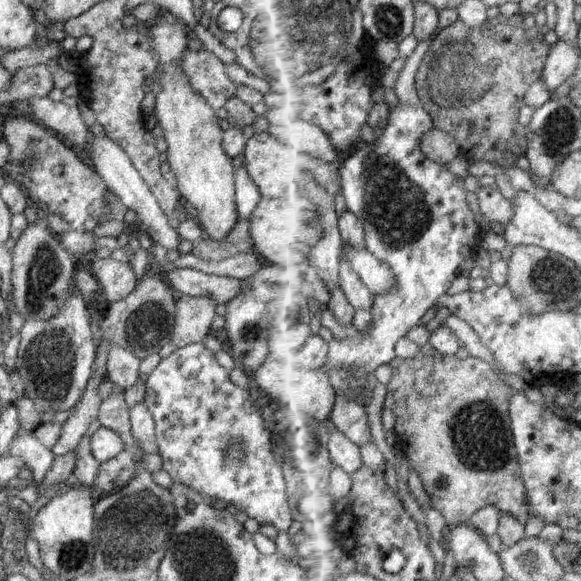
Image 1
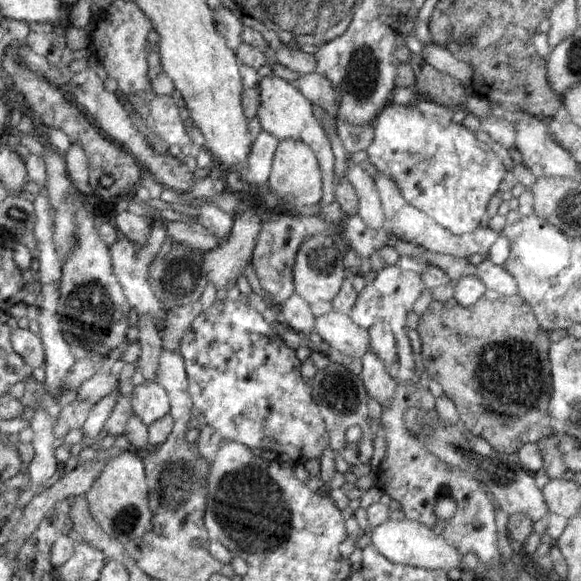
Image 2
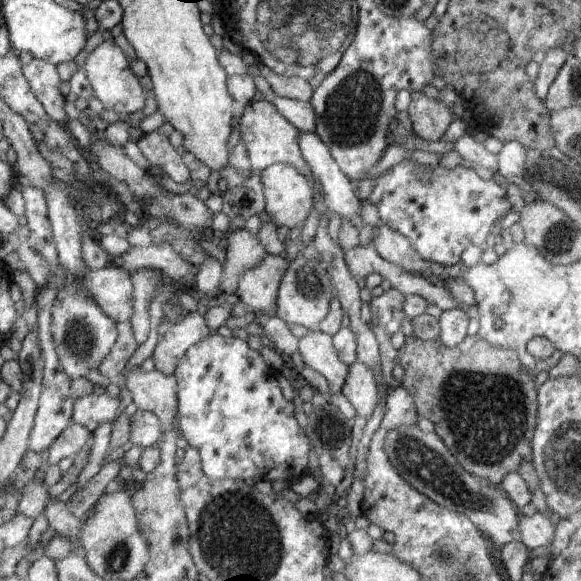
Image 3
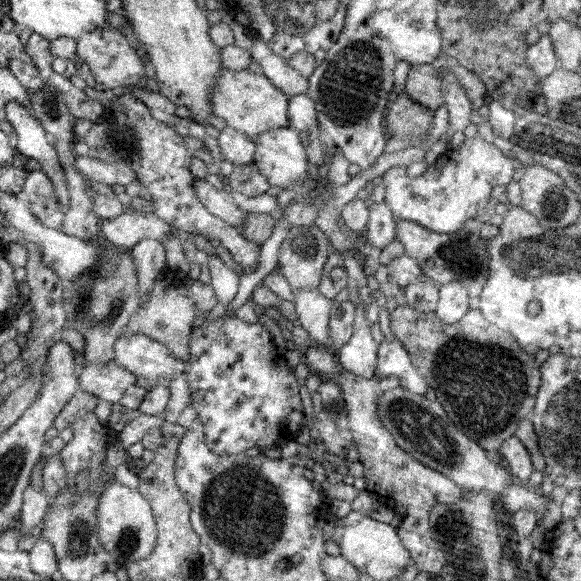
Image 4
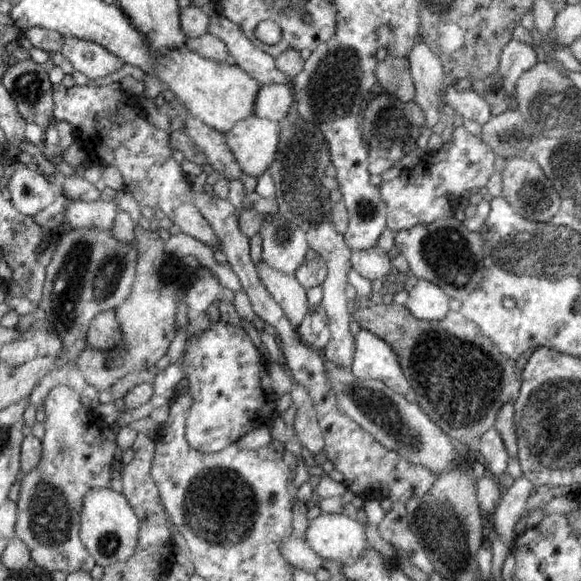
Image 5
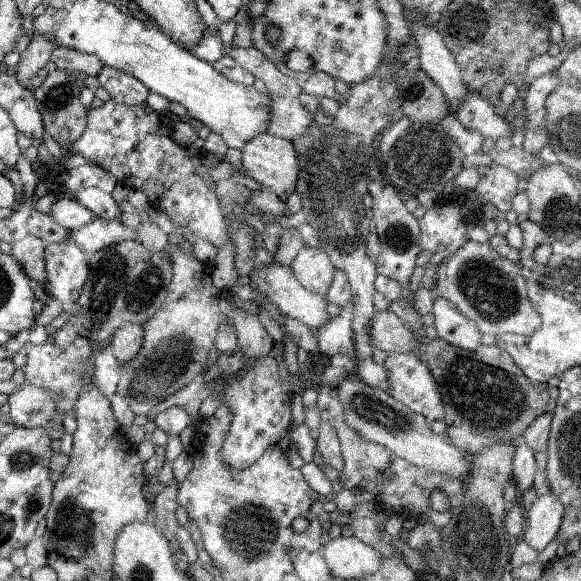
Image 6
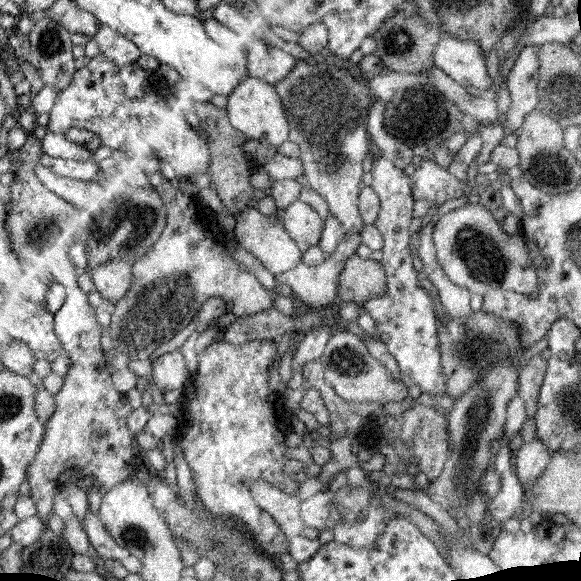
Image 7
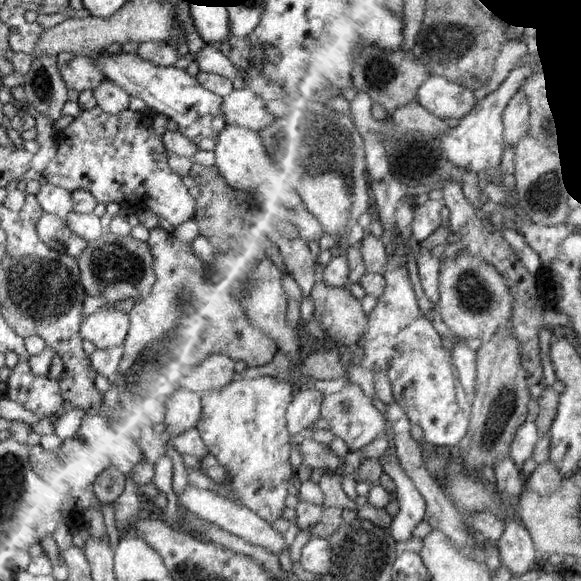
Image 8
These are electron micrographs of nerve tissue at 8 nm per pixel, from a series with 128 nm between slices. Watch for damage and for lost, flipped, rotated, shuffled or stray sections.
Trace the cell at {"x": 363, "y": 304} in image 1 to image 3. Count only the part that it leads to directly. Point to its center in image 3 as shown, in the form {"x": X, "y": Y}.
{"x": 340, "y": 195}

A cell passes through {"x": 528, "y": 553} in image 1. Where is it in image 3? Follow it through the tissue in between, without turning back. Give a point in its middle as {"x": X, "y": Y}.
{"x": 535, "y": 531}

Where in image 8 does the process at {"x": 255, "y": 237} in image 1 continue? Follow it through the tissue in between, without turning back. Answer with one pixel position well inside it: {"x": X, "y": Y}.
{"x": 243, "y": 160}

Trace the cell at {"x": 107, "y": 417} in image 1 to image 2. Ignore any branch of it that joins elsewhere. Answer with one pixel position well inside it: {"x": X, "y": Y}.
{"x": 151, "y": 346}

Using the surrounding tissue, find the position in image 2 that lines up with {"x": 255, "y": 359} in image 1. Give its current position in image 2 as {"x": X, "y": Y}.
{"x": 285, "y": 308}

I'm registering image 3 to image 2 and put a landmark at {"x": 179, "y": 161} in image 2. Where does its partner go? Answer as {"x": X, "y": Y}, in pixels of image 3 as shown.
{"x": 168, "y": 193}

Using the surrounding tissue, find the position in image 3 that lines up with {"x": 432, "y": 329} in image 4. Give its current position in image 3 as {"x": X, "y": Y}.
{"x": 434, "y": 355}

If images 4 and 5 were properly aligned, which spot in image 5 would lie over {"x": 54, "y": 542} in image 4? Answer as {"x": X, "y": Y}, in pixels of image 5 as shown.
{"x": 28, "y": 537}

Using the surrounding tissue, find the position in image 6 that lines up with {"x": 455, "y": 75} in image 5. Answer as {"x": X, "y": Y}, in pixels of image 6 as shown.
{"x": 482, "y": 102}

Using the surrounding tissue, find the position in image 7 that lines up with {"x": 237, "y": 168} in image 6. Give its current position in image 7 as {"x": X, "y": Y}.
{"x": 227, "y": 122}

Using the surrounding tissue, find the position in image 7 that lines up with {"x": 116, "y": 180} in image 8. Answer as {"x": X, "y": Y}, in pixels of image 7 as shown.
{"x": 123, "y": 126}

